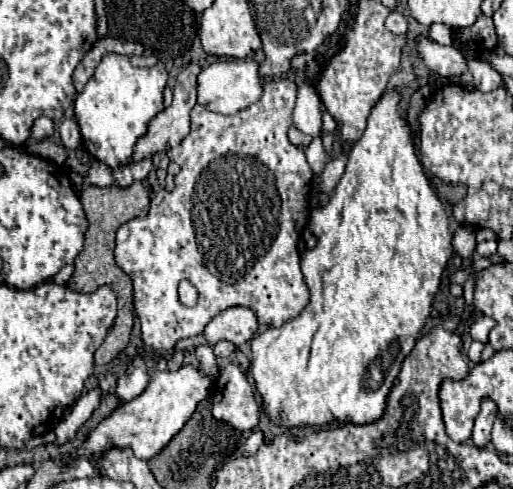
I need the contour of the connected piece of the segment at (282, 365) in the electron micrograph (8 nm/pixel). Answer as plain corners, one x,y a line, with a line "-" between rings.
398,90
382,94
382,98
376,102
376,106
370,112
368,118
368,126
362,134
362,138
354,144
354,148
350,150
348,156
348,164
346,164
346,172
340,178
338,186
334,188
334,194
328,202
328,206
324,208
314,208
310,212
310,230
318,236
318,244
312,250
306,250
302,254
302,274
304,280
310,288
310,302
308,306
300,312
298,318
282,324
280,328
266,328
266,332
260,332
252,338
252,364
250,364
250,374
254,378
254,386
262,398
262,410
268,414
270,422
282,428
304,428
304,426
328,426
334,420
336,422
348,422
348,424
368,424
368,422
376,422
382,412
384,412
384,404
386,404
386,396
400,372
400,366
406,358
406,354
410,354
410,350
416,344
416,338
420,334
420,330
424,328
426,318
430,316
430,308
432,308
432,298
438,292
440,286
440,278
442,272
454,252
452,248
452,234
448,232
448,220
446,220
446,210
442,200
436,196
436,192
432,190
428,178
424,176
422,164
418,162
416,154
414,154
414,146
412,146
412,138
410,138
410,128
408,124
402,120
400,116
400,106
398,106
400,94

